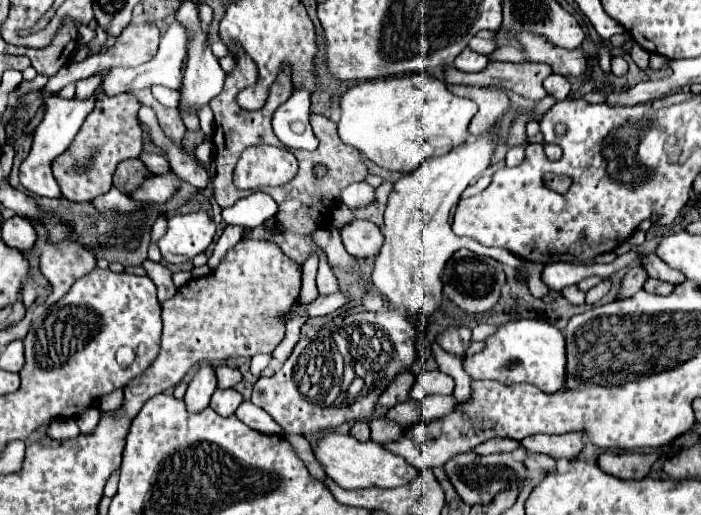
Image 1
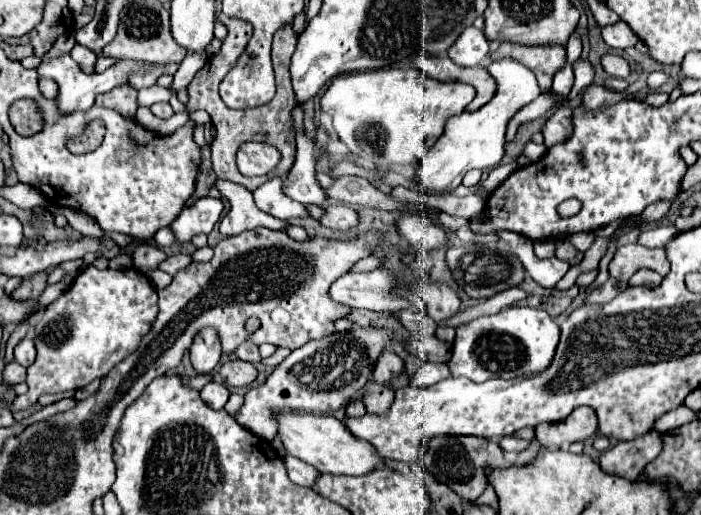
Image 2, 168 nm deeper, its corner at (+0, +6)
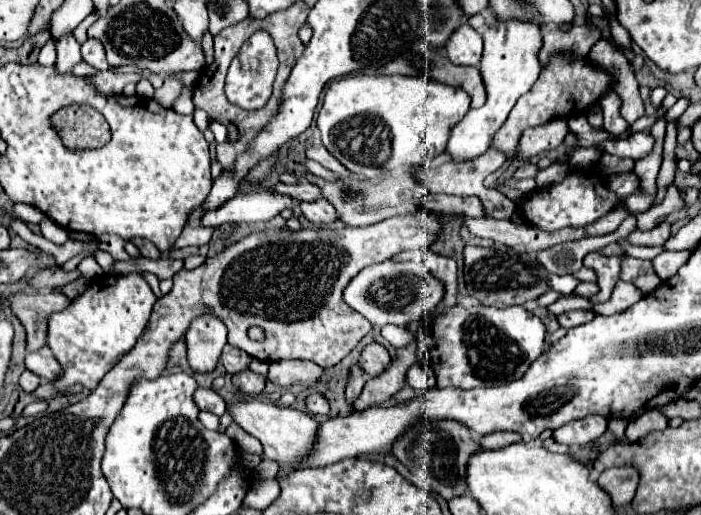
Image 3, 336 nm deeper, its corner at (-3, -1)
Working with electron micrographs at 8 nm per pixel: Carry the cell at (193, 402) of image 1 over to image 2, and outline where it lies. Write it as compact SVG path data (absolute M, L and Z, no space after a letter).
M201 328L189 348L191 364L199 374L211 374L221 358L221 340L215 328Z

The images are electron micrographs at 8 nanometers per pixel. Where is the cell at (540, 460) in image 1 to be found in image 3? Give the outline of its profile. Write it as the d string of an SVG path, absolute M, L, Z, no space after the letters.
M508 431L506 433L490 433L480 439L484 449L494 449L494 451L496 451L496 447L508 447L508 445L514 445L520 441L522 441L522 437L518 433L508 433Z

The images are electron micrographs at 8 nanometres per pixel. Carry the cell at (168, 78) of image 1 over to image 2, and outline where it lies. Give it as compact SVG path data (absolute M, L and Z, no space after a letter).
M65 54L65 56L51 58L51 60L47 60L47 62L42 62L37 70L39 70L39 76L53 78L53 80L59 84L59 96L57 96L59 110L61 110L61 112L73 112L73 110L87 110L87 108L91 108L91 106L95 104L95 96L97 96L97 94L109 92L111 88L125 84L129 72L137 72L137 70L153 68L153 66L157 66L157 64L145 64L145 62L133 62L133 60L121 60L121 62L117 62L115 66L111 66L109 70L105 70L105 74L93 74L93 76L87 76L87 74L83 74L83 72L79 70L79 66L77 66L77 62L71 58L71 54Z

